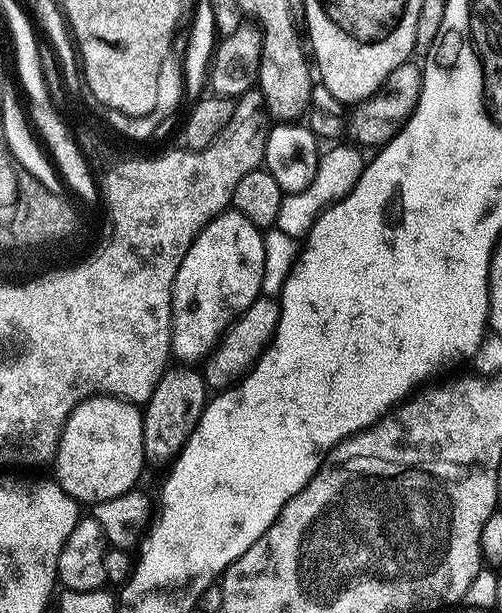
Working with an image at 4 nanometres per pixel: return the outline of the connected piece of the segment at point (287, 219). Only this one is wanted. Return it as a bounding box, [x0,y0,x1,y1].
[275,144,366,239]

